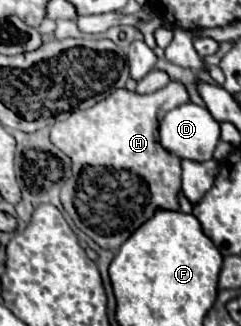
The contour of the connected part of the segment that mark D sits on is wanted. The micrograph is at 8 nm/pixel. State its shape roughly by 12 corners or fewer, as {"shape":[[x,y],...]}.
{"shape":[[184,103],[160,123],[160,143],[180,159],[212,159],[220,123]]}

